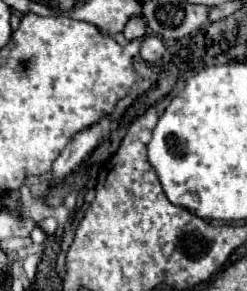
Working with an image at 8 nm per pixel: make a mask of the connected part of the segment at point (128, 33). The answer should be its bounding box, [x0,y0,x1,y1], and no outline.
[124,18,146,40]

